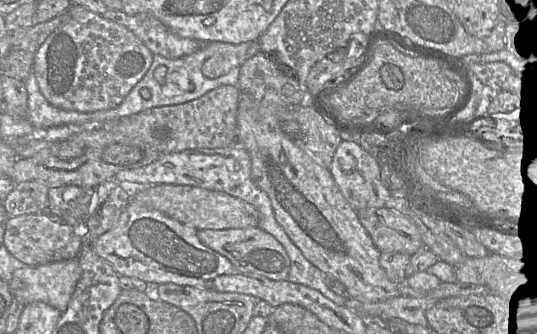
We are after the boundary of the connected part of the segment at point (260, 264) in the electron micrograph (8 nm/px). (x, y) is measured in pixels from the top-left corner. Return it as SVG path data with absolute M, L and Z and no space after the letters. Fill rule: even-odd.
M261 228L211 230L197 232L199 240L212 250L226 257L241 273L260 275L272 280L287 280L290 259L284 247L269 233Z

